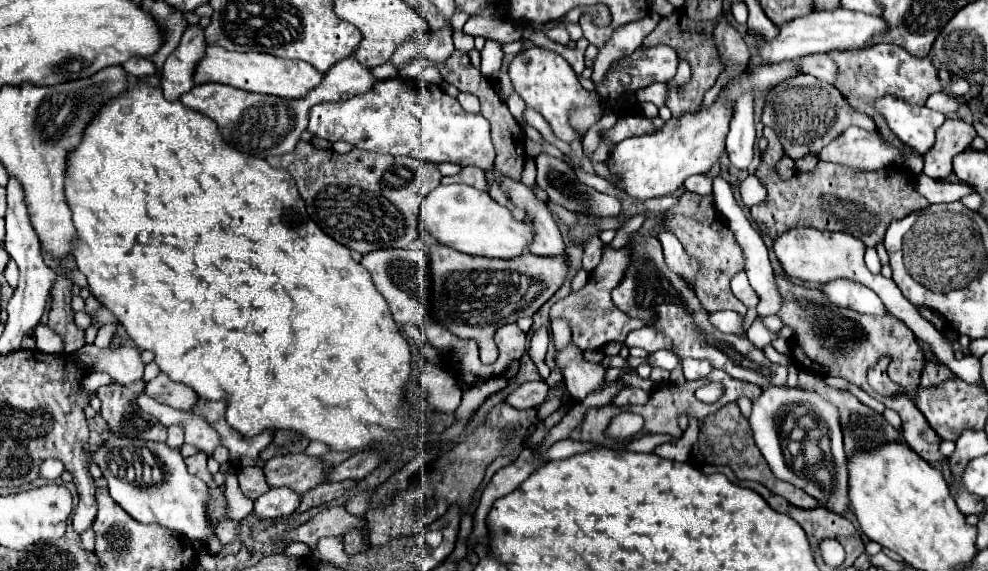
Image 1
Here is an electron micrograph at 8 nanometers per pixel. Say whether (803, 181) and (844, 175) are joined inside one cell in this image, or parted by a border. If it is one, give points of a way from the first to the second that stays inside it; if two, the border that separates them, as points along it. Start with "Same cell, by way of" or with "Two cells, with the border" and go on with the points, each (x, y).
Same cell, by way of (836, 179)

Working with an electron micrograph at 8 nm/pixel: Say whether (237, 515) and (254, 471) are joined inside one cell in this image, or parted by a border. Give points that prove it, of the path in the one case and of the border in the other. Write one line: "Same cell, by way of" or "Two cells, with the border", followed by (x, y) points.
Two cells, with the border (236, 471), (238, 475), (238, 482), (240, 483), (240, 490), (242, 490), (246, 498), (249, 498), (250, 500), (254, 501)

